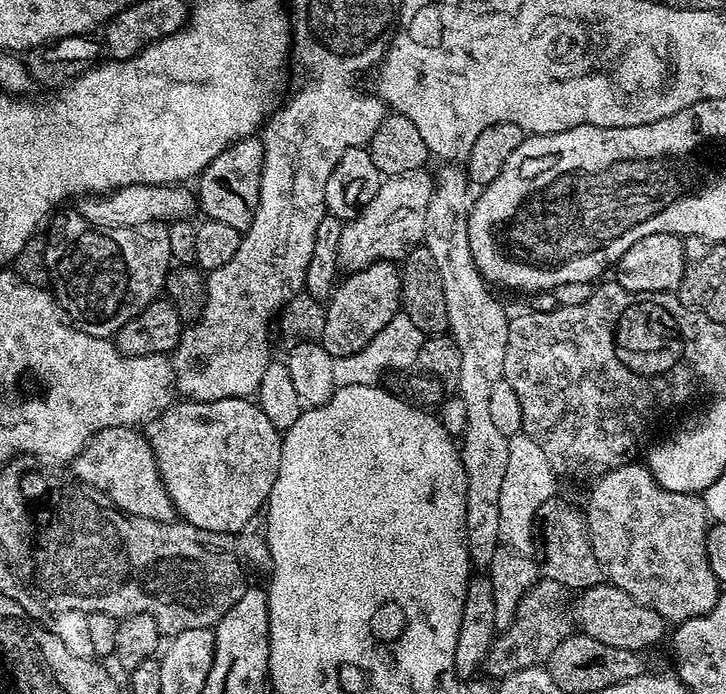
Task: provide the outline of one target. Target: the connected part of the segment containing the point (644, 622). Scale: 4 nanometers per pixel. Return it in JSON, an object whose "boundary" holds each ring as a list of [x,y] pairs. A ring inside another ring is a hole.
{"boundary":[[[601,582],[592,588],[585,588],[579,593],[576,605],[571,605],[570,612],[574,624],[583,635],[598,638],[606,646],[618,646],[622,650],[643,653],[644,648],[652,648],[664,636],[666,622],[650,606],[642,606],[630,594],[616,588],[613,584]]]}

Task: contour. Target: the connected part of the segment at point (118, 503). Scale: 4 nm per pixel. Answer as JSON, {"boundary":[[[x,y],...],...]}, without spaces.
{"boundary":[[[110,426],[84,443],[84,449],[70,461],[77,481],[99,492],[125,516],[171,520],[174,516],[172,499],[160,477],[152,448],[143,431],[132,426]]]}

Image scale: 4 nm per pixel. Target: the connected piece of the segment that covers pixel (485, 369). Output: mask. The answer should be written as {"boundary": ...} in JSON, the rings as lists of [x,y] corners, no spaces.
{"boundary":[[[448,162],[444,168],[435,169],[434,183],[432,186],[432,197],[430,198],[430,206],[426,210],[426,230],[424,231],[423,247],[430,250],[430,255],[434,258],[434,263],[438,265],[438,274],[442,274],[442,290],[446,294],[446,318],[448,319],[448,332],[452,337],[452,341],[458,346],[458,354],[462,358],[462,370],[460,371],[460,401],[466,406],[466,426],[462,433],[462,439],[459,441],[460,457],[462,458],[462,466],[466,470],[466,542],[468,543],[468,558],[472,561],[477,569],[487,569],[492,563],[496,549],[501,547],[500,531],[498,530],[498,518],[500,511],[498,510],[498,502],[502,498],[502,482],[506,475],[506,462],[510,459],[510,450],[508,449],[508,437],[502,434],[502,430],[498,430],[498,426],[494,426],[494,421],[490,415],[490,390],[494,390],[494,386],[504,378],[504,363],[506,362],[506,338],[508,337],[509,313],[504,313],[504,308],[498,301],[492,297],[490,285],[484,276],[476,269],[474,262],[474,254],[470,254],[470,238],[468,237],[468,213],[473,202],[473,195],[468,194],[468,176],[463,172],[463,167],[457,166],[455,163]]]}

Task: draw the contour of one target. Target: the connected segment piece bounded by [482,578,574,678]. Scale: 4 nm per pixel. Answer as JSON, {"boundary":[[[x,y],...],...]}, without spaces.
{"boundary":[[[543,578],[537,580],[536,585],[518,602],[510,626],[503,629],[489,646],[483,671],[488,671],[490,675],[496,676],[495,678],[503,678],[518,670],[547,665],[550,654],[558,650],[560,643],[574,628],[573,621],[566,615],[563,595],[565,596],[565,593],[558,582]]]}

